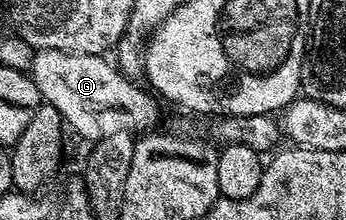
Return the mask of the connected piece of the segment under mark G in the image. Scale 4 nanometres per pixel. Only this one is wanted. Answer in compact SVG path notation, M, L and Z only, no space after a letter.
M46 49L33 54L30 74L34 85L38 85L41 100L54 105L65 124L84 139L99 141L118 128L138 131L136 133L151 132L160 119L161 104L157 96L143 86L140 88L141 84L129 79L115 62L106 60L104 55Z

